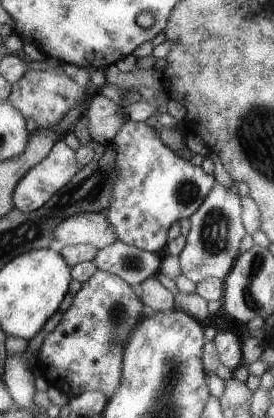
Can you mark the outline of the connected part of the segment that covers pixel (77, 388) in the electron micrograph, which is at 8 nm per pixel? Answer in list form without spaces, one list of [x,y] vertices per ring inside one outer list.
[[[98,270],[82,283],[59,324],[45,336],[37,365],[49,386],[60,389],[69,399],[87,391],[101,391],[108,401],[122,383],[123,348],[145,316],[144,304],[138,290],[120,276]]]

